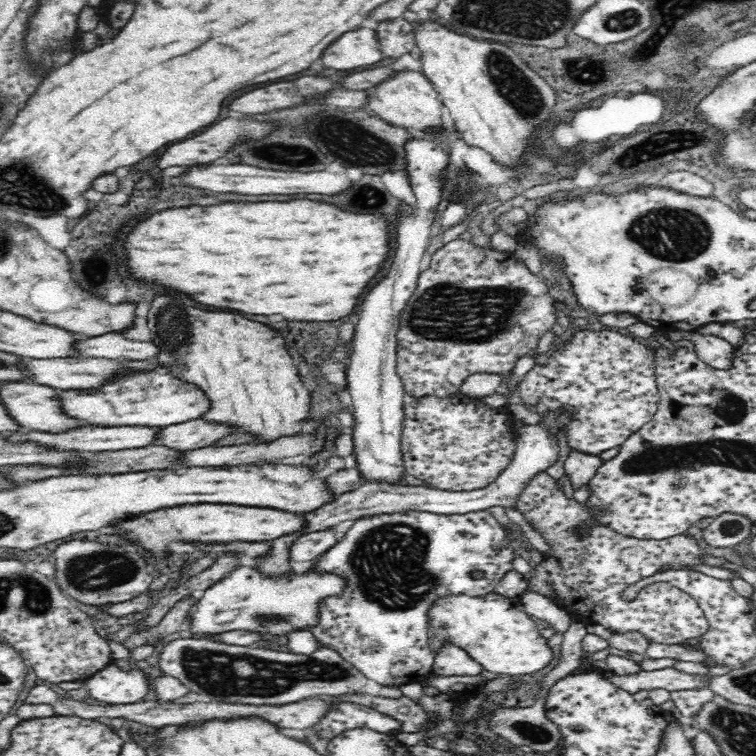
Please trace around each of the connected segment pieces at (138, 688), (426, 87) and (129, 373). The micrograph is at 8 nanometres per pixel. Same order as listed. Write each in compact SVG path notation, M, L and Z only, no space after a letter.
M112 658L106 668L99 670L86 681L88 696L104 704L130 704L148 694L150 676L141 670L130 672L120 669Z
M403 69L394 71L386 80L374 86L375 92L368 92L365 108L380 119L412 133L438 131L442 126L442 102L438 101L438 93L432 82L420 72Z
M124 368L118 376L106 380L98 388L92 390L59 390L56 397L60 401L60 409L74 419L84 421L84 424L94 426L170 426L188 420L200 419L200 414L208 410L208 397L196 385L176 379L162 373L156 368L148 370L133 370Z

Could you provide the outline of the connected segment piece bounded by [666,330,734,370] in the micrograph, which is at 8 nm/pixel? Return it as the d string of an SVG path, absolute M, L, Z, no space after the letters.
M668 331L668 339L672 342L690 340L694 342L694 349L698 358L708 366L718 370L728 370L733 363L734 347L726 340L716 336L702 336L694 331Z

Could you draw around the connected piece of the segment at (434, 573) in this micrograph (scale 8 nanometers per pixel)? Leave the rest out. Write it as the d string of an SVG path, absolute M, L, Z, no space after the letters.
M400 510L400 512L382 512L378 514L366 514L356 518L352 526L345 532L342 540L332 546L330 551L323 553L318 562L309 569L308 572L315 574L336 574L346 581L346 586L340 594L334 596L326 596L319 603L318 622L314 626L308 626L314 636L321 641L321 644L326 647L333 648L338 651L344 660L358 667L358 670L370 680L376 681L383 686L390 685L405 685L408 683L419 683L425 676L432 673L435 656L430 651L428 645L428 614L431 605L437 602L440 596L444 594L465 594L471 597L482 596L488 592L492 592L496 588L496 584L500 579L512 568L512 560L514 560L514 549L517 545L514 544L512 536L507 527L504 527L492 517L488 511L478 510L476 512L468 512L466 514L436 514L434 512L426 512L424 510Z

